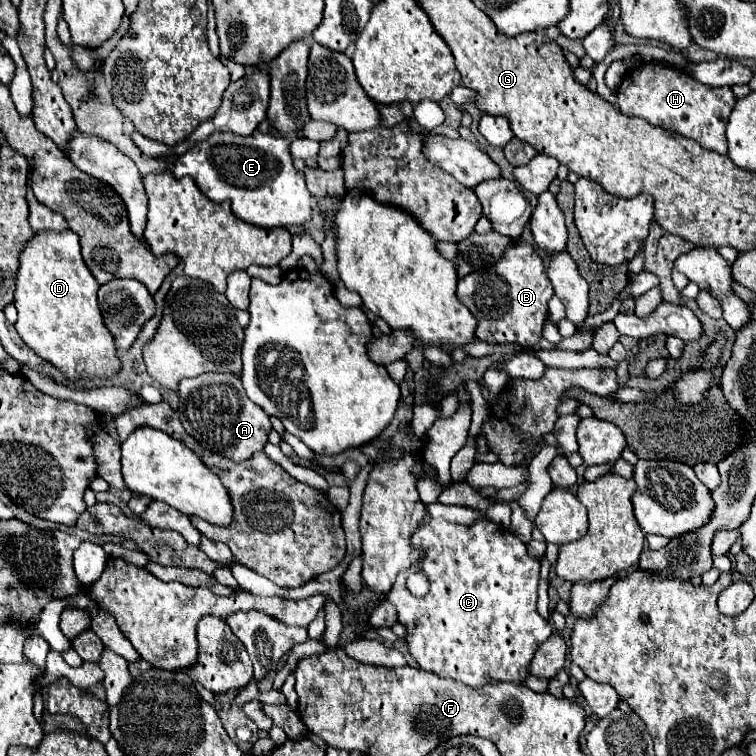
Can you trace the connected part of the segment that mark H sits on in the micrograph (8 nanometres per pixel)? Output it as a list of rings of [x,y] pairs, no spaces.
[[[642,63],[624,75],[624,81],[616,95],[622,113],[632,117],[642,117],[656,127],[698,141],[704,149],[726,155],[728,143],[724,131],[726,131],[728,115],[736,103],[732,89],[704,85],[700,81],[694,81],[688,73],[674,67],[666,67],[658,63]]]

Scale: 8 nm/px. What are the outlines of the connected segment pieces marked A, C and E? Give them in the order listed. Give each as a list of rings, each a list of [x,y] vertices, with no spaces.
[[[204,373],[192,379],[184,379],[178,389],[180,407],[178,417],[188,435],[192,435],[204,449],[220,453],[234,461],[244,461],[256,451],[262,451],[272,429],[270,417],[248,399],[242,381],[232,373]]]
[[[480,517],[472,525],[456,525],[444,519],[426,519],[412,535],[414,545],[426,549],[426,559],[420,569],[430,579],[430,591],[424,597],[414,597],[406,589],[408,571],[400,571],[398,579],[388,593],[398,609],[398,621],[408,627],[406,643],[420,669],[462,681],[470,687],[482,687],[490,681],[522,683],[526,679],[528,661],[532,653],[552,635],[552,625],[544,621],[536,611],[536,589],[540,561],[530,557],[526,545],[510,531],[486,517]]]
[[[214,131],[208,135],[208,139],[196,143],[194,147],[190,147],[186,153],[178,155],[176,161],[172,163],[172,175],[178,177],[192,177],[194,183],[198,185],[198,189],[214,203],[222,203],[222,201],[230,201],[232,203],[232,213],[252,225],[258,227],[300,227],[304,223],[310,221],[312,215],[312,195],[306,187],[304,181],[304,173],[298,171],[292,165],[292,155],[290,155],[290,143],[286,139],[274,137],[274,135],[264,135],[260,131],[242,137],[236,133],[222,133],[222,131]]]

